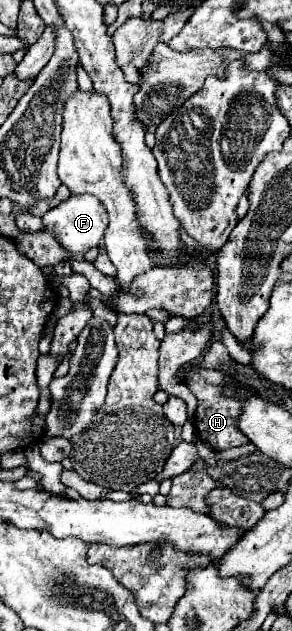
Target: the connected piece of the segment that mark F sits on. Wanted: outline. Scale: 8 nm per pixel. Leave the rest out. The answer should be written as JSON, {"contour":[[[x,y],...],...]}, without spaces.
{"contour":[[[84,194],[84,196],[70,196],[66,202],[48,210],[42,216],[42,222],[44,222],[44,228],[56,236],[56,240],[60,242],[60,246],[66,252],[86,254],[90,248],[100,246],[100,240],[102,240],[104,230],[108,226],[108,214],[106,214],[106,210],[98,198]]]}

